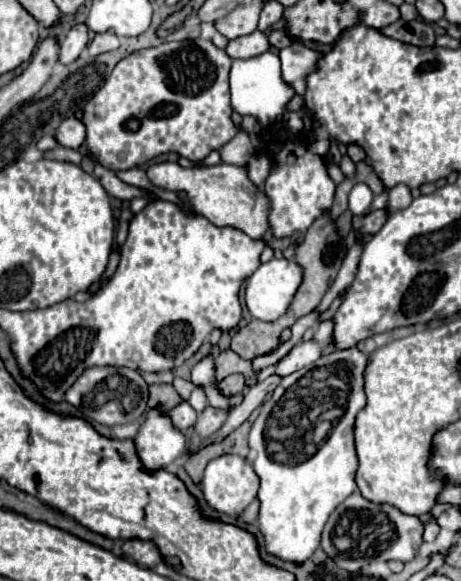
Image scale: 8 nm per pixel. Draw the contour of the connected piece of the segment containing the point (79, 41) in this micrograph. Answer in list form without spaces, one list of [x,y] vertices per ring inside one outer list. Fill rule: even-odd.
[[[77,24],[73,26],[67,36],[61,40],[61,56],[59,60],[63,64],[69,64],[73,60],[79,58],[79,54],[87,48],[89,44],[89,36],[87,36],[87,26],[85,24]]]

